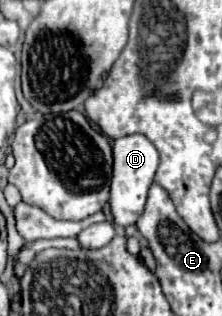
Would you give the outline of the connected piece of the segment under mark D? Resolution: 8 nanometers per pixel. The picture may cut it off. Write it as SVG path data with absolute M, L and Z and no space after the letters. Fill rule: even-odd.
M125 136L113 142L113 180L111 180L111 214L117 226L131 226L143 214L149 186L153 184L155 170L159 166L157 148L145 136Z

